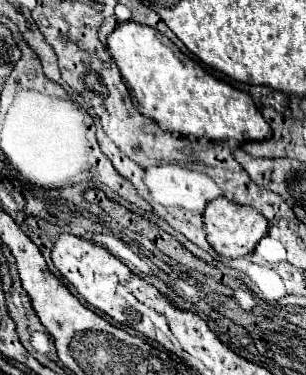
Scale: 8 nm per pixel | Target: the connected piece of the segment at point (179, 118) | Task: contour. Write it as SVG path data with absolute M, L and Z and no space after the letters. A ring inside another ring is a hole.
M127 21L117 25L107 41L135 109L143 117L153 119L163 131L179 137L193 135L197 139L207 137L211 141L235 139L239 143L263 141L273 135L269 123L247 93L217 79L213 73L207 73L157 29Z

